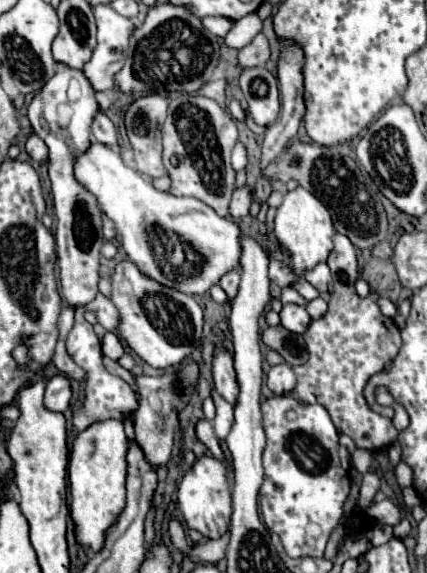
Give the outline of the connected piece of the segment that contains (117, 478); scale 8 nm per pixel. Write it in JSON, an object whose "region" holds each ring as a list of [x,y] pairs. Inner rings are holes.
{"region":[[[119,419],[95,421],[87,429],[79,431],[73,441],[69,459],[69,483],[71,483],[71,517],[75,521],[77,541],[91,551],[103,547],[105,529],[117,519],[125,507],[125,475],[127,475],[127,437]]]}

